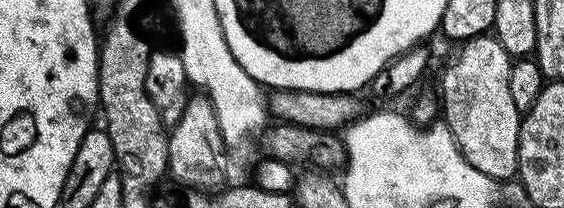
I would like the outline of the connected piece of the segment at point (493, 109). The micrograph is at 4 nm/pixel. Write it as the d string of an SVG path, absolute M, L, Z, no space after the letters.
M482 35L466 40L457 58L441 73L443 121L467 163L483 171L492 181L504 183L518 176L521 112L511 100L507 75L511 58L496 36Z

